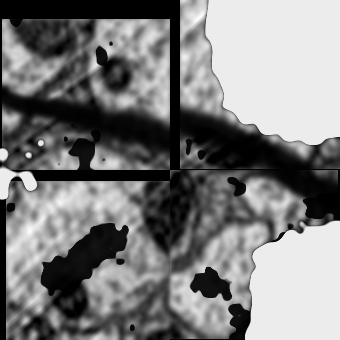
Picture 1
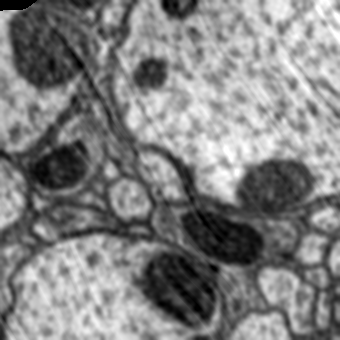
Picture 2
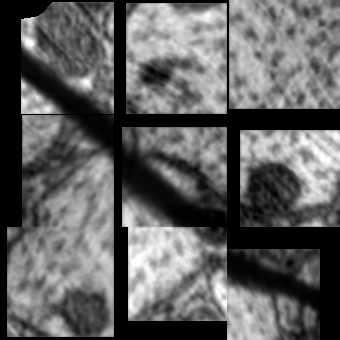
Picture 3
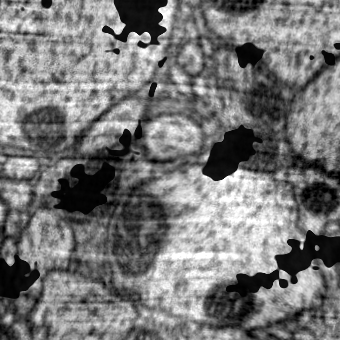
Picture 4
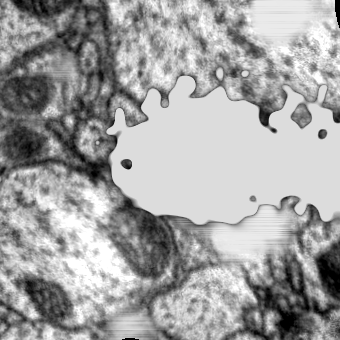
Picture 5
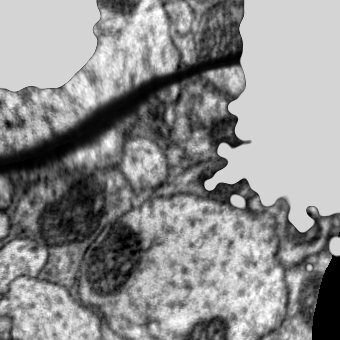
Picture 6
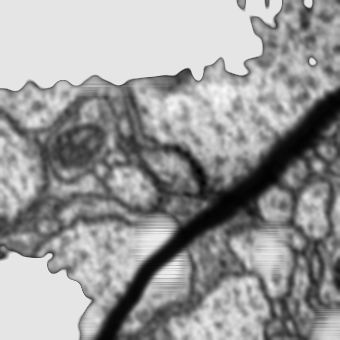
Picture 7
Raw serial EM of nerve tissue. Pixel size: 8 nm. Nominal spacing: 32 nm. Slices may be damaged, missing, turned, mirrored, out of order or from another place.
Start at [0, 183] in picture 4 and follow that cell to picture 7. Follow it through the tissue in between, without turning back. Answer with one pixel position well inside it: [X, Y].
[276, 206]

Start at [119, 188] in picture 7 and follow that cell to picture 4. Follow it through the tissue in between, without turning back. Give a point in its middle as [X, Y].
[172, 136]

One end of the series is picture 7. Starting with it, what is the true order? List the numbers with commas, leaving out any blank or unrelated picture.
7, 1, 2, 3, 5, 6, 4

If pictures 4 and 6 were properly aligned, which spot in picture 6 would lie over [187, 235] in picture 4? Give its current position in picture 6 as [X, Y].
[158, 269]

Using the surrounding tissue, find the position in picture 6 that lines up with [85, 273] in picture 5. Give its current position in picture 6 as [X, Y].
[167, 303]

